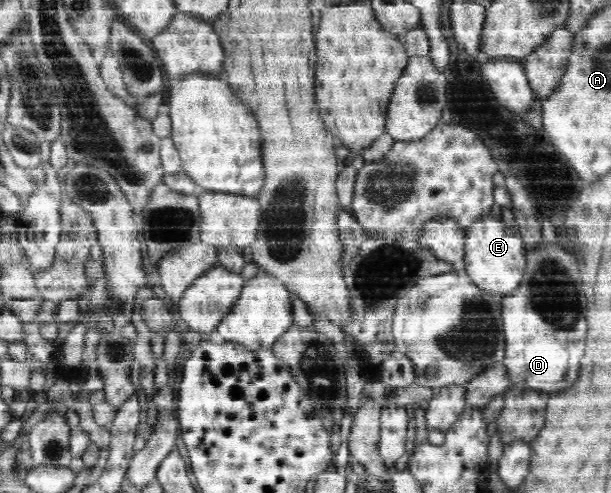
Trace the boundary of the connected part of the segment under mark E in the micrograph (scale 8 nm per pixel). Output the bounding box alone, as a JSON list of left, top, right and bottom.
[462,216,527,295]

